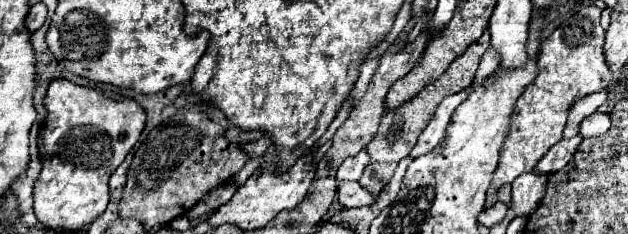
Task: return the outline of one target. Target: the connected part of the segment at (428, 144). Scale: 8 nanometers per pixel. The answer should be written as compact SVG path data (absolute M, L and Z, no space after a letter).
M461 90L461 92L457 92L457 94L451 94L451 96L447 96L447 98L437 106L437 112L433 114L433 118L431 118L431 122L427 124L427 128L423 130L423 134L419 136L417 146L411 150L411 156L413 156L413 158L419 158L419 156L431 152L431 150L443 140L445 128L447 128L447 124L449 124L449 120L451 120L451 114L453 114L455 108L467 98L467 94L469 94L467 90Z

